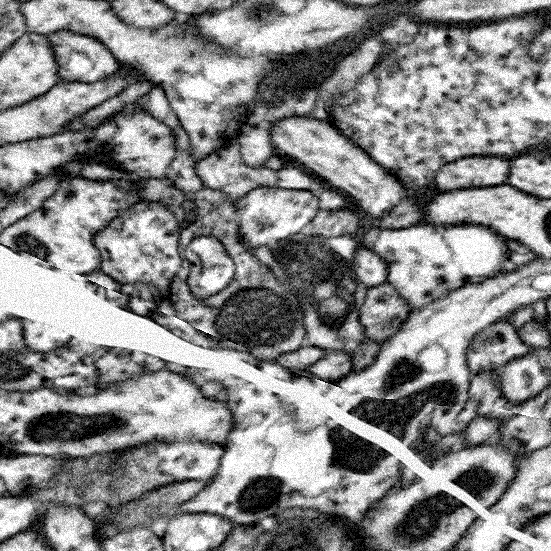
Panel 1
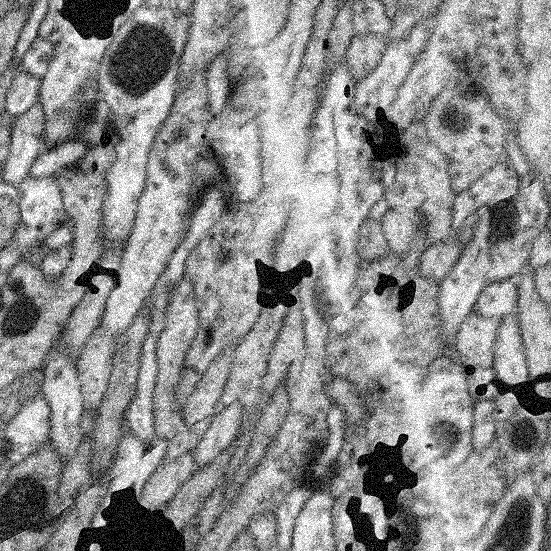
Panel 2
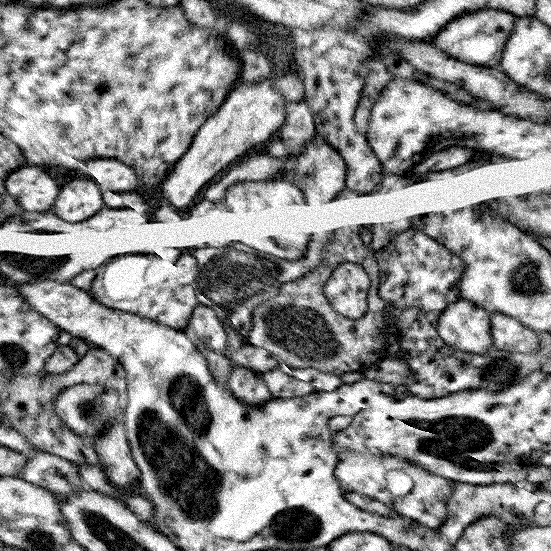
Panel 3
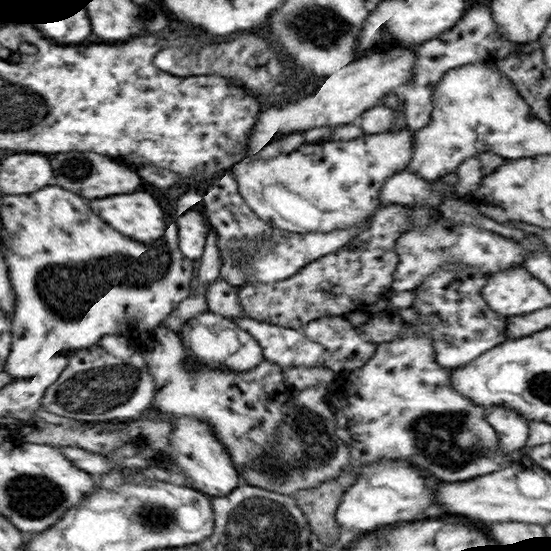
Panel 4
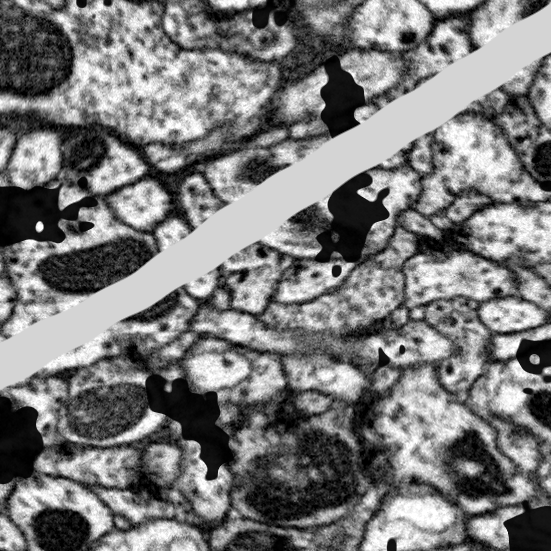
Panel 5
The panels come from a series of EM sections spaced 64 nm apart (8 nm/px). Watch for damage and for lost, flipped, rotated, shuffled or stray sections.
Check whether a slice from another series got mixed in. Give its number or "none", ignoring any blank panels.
2

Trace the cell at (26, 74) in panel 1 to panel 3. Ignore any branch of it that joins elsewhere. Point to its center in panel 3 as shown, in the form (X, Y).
(537, 57)

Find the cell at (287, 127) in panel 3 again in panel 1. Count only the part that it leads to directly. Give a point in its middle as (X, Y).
(255, 144)

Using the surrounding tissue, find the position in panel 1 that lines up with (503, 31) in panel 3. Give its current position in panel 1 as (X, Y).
(52, 48)

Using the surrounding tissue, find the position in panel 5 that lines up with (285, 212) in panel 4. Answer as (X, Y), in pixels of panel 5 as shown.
(301, 241)

